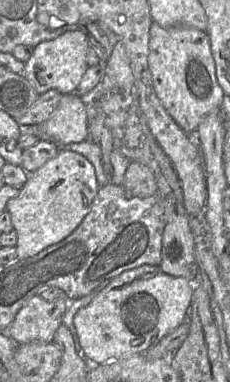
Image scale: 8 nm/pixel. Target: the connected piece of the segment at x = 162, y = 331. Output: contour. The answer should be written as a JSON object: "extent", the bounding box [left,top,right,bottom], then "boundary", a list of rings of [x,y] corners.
{"extent":[74,264,194,365],"boundary":[[[145,264],[124,271],[74,316],[84,355],[101,365],[145,353],[188,318],[194,288],[194,282],[165,274],[159,266]]]}

